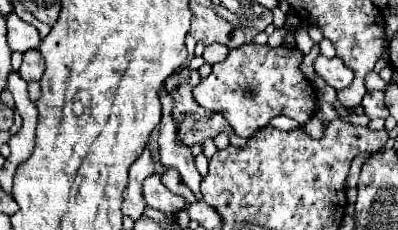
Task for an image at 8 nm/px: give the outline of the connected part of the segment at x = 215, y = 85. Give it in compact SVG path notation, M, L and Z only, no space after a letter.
M243 44L241 48L231 50L227 60L215 64L213 72L193 88L193 100L197 100L205 110L223 114L241 138L253 136L259 128L267 126L271 118L281 114L305 124L315 112L317 96L299 68L301 62L301 50Z

